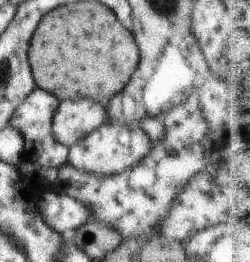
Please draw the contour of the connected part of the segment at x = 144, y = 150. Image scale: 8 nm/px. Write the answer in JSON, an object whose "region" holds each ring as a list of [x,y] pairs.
{"region":[[[108,121],[103,123],[99,129],[95,129],[79,139],[75,145],[71,145],[68,151],[69,165],[77,171],[97,175],[97,177],[109,177],[119,175],[125,169],[135,167],[139,161],[143,161],[151,151],[152,141],[140,127],[127,127],[123,123],[115,125]]]}

